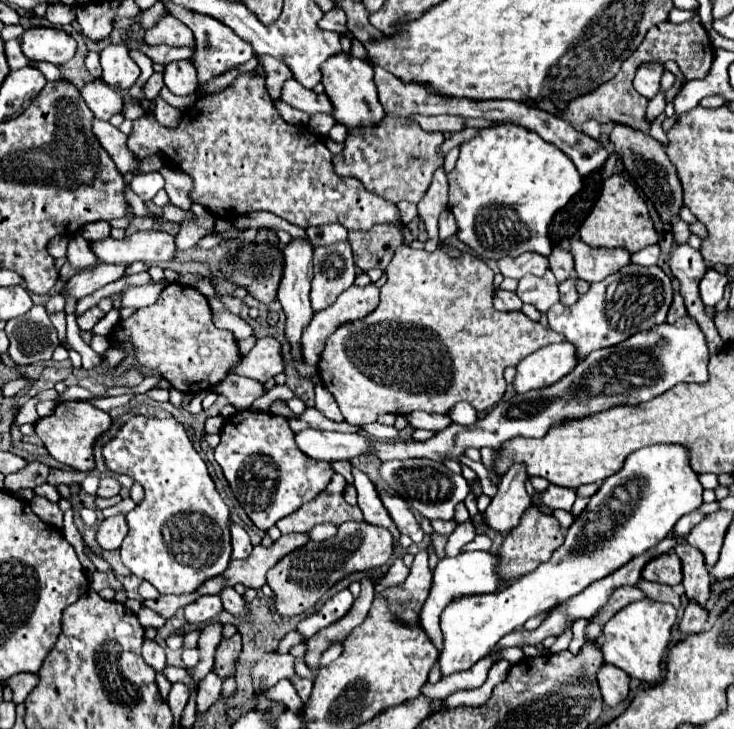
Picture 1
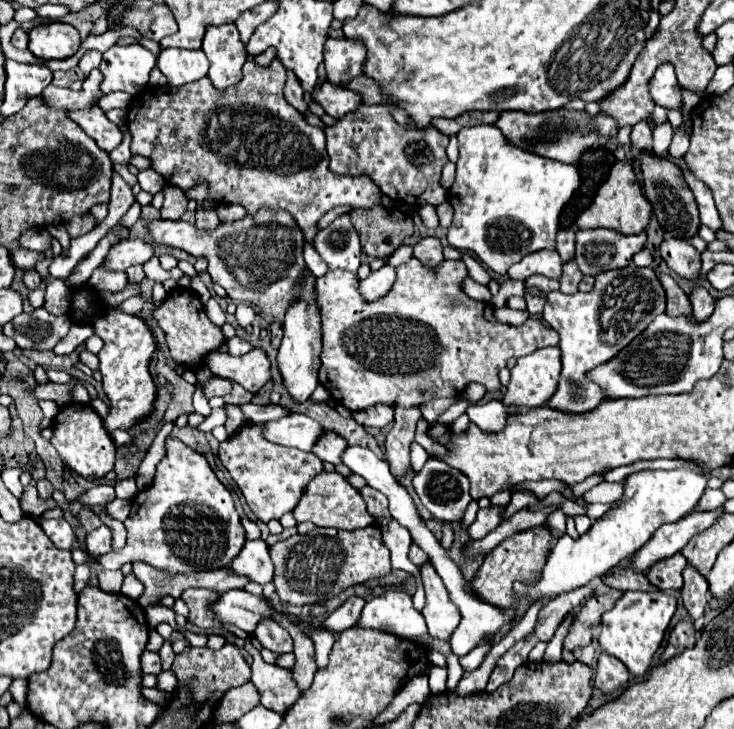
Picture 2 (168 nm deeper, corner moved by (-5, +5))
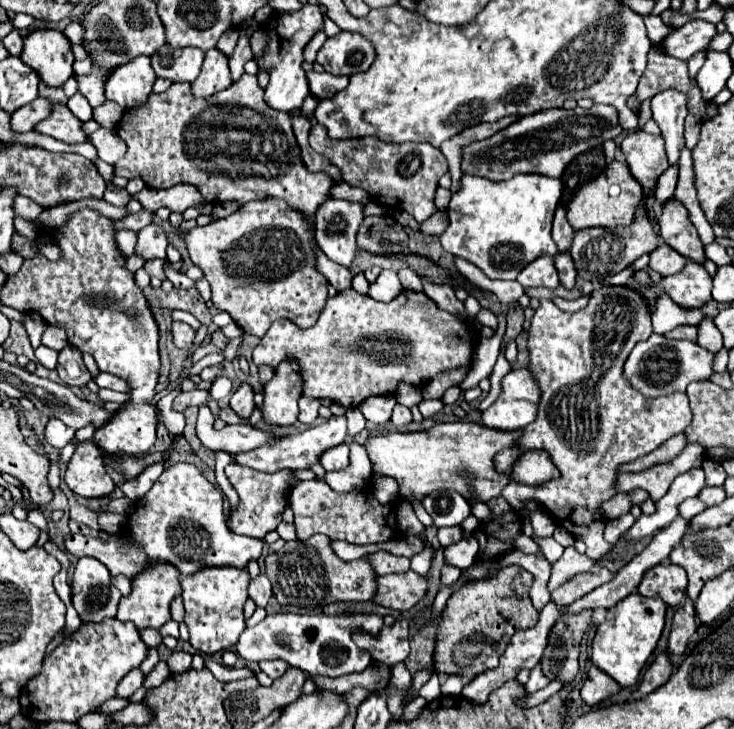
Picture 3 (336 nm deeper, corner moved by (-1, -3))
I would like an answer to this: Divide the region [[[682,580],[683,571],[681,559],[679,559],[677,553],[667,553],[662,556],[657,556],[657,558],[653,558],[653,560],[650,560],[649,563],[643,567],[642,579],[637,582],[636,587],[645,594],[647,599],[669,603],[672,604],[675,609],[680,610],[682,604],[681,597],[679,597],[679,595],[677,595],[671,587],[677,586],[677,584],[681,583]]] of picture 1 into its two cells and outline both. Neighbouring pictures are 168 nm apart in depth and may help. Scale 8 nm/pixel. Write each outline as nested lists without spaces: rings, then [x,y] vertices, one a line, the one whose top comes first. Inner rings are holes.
[[[674,554],[653,558],[643,567],[642,579],[667,586],[677,586],[683,580],[681,559]]]
[[[640,579],[636,587],[645,594],[647,599],[672,604],[672,606],[678,610],[681,608],[681,597],[673,591],[672,586]]]

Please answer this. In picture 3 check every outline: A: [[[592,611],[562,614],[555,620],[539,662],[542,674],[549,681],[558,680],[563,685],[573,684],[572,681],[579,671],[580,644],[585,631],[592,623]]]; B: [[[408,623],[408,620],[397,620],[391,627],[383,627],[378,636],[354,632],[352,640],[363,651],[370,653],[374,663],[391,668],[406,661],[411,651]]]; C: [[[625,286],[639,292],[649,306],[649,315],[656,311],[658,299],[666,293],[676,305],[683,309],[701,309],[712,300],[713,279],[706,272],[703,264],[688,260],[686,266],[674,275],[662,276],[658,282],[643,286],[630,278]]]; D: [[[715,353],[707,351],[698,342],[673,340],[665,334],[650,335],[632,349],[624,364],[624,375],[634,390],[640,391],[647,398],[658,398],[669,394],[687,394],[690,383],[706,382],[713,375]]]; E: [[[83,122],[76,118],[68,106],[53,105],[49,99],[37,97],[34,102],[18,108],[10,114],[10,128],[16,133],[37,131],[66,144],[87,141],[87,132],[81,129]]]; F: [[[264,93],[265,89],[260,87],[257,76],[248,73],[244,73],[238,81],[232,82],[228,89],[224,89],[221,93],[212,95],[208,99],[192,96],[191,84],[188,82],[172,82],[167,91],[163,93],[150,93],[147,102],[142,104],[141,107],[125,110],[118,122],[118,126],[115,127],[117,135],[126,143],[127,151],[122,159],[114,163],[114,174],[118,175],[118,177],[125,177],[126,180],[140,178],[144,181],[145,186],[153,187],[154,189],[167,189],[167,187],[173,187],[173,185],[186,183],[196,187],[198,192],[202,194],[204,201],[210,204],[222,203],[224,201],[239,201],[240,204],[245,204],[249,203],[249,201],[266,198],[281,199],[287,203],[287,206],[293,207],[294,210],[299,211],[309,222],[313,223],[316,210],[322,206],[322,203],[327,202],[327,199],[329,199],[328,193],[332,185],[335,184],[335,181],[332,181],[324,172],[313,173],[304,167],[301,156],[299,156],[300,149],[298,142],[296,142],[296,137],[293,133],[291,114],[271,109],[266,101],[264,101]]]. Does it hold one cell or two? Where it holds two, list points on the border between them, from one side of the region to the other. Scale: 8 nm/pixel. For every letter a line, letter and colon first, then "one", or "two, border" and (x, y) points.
A: one
B: one
C: one
D: one
E: two, border (53, 105), (49, 114), (33, 130)
F: one

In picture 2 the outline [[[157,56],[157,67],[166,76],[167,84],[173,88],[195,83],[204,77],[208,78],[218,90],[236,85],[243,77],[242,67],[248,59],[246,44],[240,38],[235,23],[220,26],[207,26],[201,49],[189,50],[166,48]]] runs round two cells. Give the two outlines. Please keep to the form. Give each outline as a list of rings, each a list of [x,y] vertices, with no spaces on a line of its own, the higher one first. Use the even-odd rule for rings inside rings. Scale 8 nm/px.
[[[235,23],[207,26],[201,51],[209,61],[209,71],[205,77],[216,89],[227,89],[242,80],[242,67],[249,53]]]
[[[166,48],[157,56],[157,67],[173,88],[203,79],[209,71],[206,54],[198,50]]]

